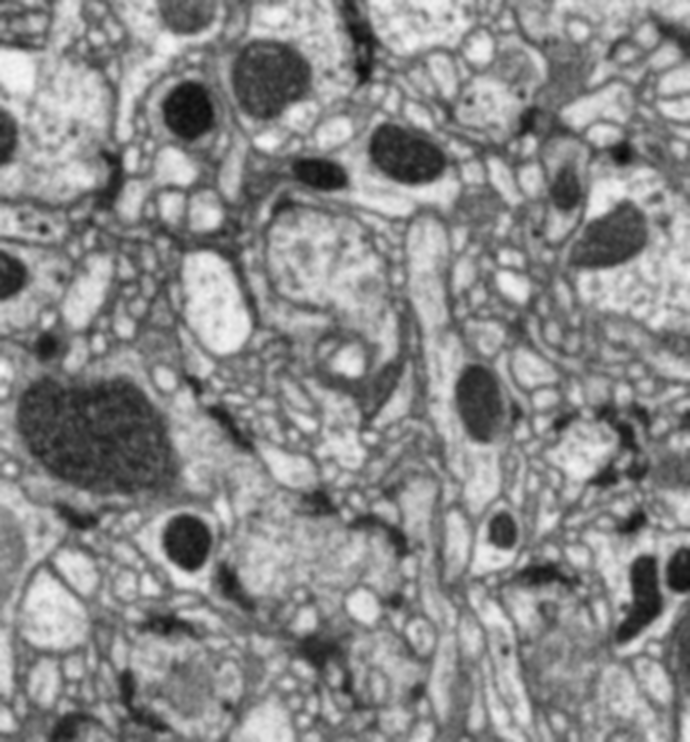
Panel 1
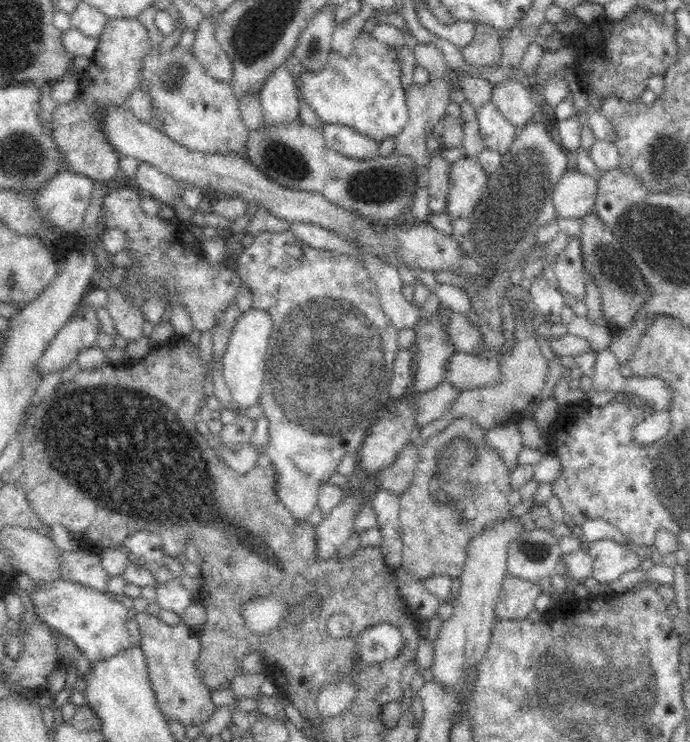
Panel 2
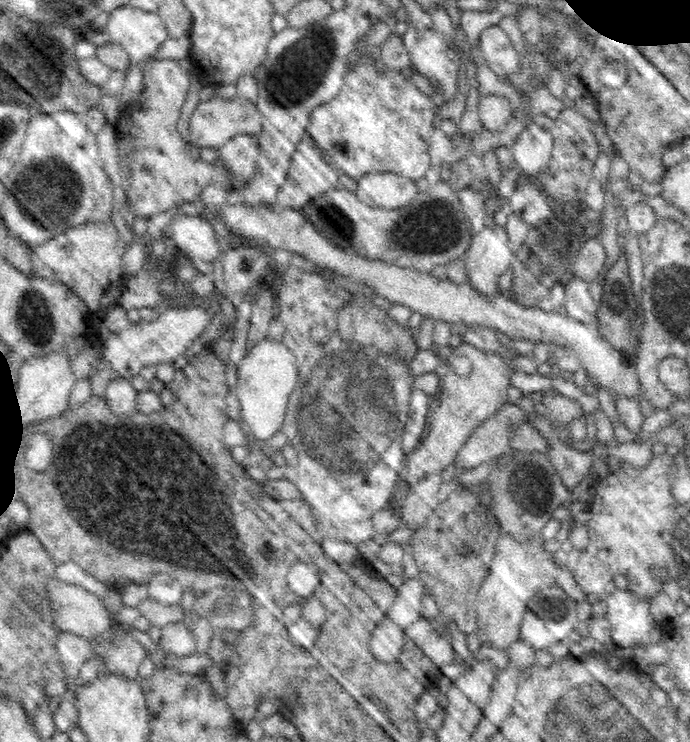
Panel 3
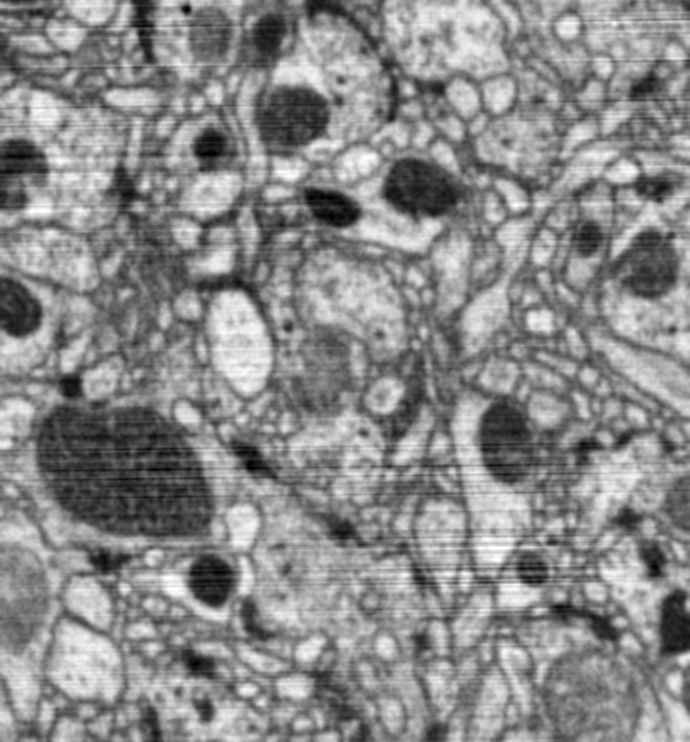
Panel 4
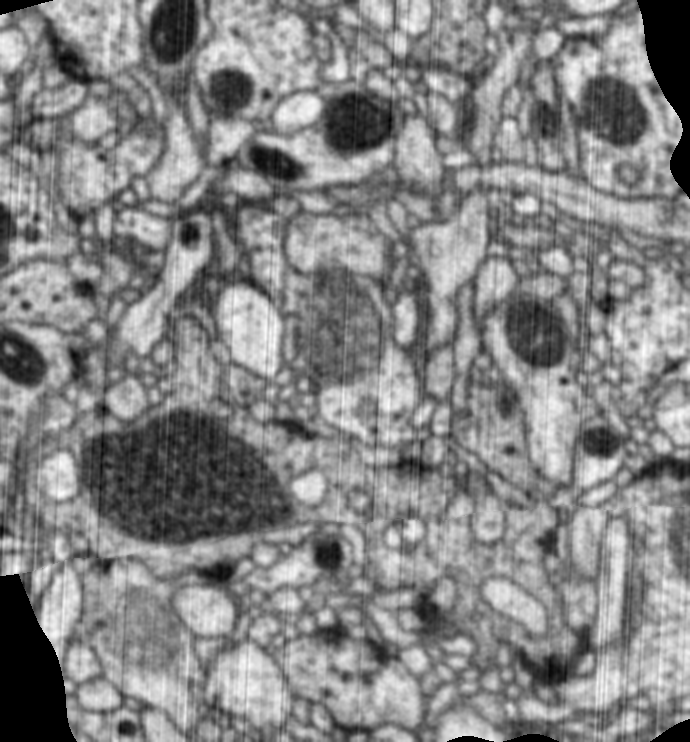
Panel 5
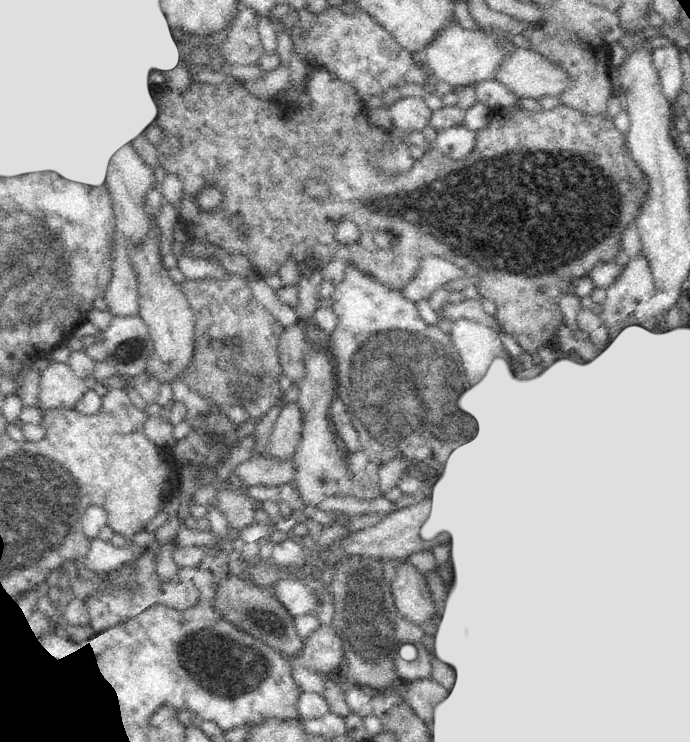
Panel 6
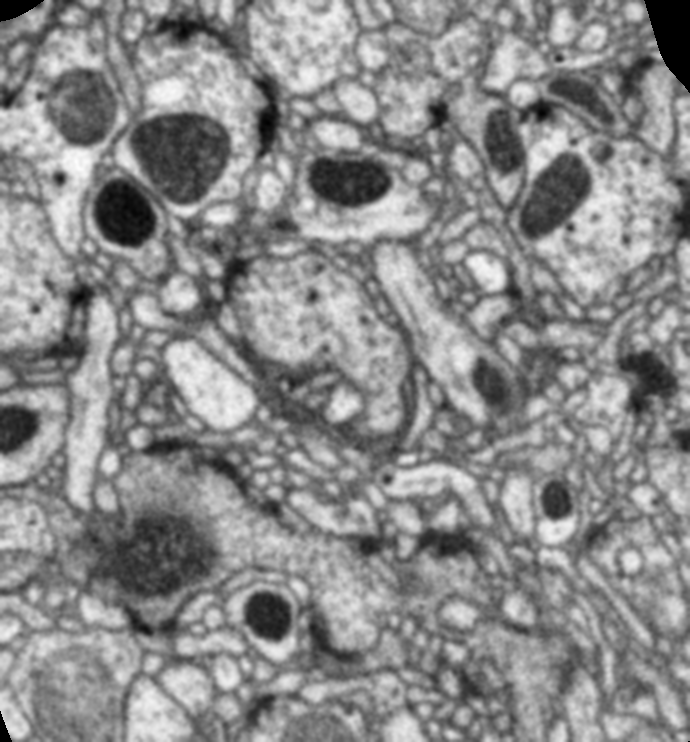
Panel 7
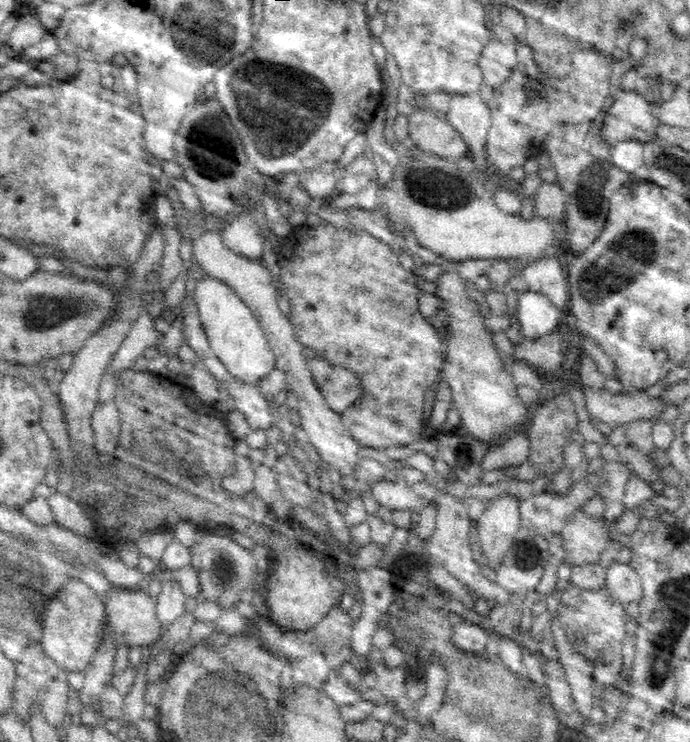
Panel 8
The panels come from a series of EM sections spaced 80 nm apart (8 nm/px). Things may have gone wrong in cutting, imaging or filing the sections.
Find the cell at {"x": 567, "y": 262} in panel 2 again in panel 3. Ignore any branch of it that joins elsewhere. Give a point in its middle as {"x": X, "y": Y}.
{"x": 578, "y": 307}

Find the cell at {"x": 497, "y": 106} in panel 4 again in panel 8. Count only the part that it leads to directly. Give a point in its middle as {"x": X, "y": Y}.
{"x": 497, "y": 58}

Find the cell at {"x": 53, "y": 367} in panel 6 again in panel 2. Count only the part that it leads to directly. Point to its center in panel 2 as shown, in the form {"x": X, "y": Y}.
{"x": 612, "y": 560}

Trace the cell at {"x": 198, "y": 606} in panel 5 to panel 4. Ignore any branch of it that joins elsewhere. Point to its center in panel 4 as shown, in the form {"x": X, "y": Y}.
{"x": 90, "y": 600}

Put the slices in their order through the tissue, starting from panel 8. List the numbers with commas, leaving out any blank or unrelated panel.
8, 7, 1, 4, 5, 3, 6, 2

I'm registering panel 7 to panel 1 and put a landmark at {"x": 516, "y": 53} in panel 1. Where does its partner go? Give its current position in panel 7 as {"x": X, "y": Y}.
{"x": 410, "y": 45}

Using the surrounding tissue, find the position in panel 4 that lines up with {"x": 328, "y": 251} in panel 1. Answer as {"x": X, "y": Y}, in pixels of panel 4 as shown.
{"x": 352, "y": 289}

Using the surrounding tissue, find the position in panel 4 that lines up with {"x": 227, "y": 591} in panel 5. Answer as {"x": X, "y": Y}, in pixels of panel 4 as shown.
{"x": 104, "y": 582}

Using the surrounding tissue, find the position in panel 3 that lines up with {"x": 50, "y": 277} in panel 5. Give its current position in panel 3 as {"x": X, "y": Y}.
{"x": 96, "y": 258}

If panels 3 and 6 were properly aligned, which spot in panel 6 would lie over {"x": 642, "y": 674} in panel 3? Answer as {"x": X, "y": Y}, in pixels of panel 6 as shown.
{"x": 15, "y": 349}

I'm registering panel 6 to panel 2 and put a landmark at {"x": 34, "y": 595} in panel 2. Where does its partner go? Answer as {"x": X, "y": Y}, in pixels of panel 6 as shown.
{"x": 527, "y": 41}

